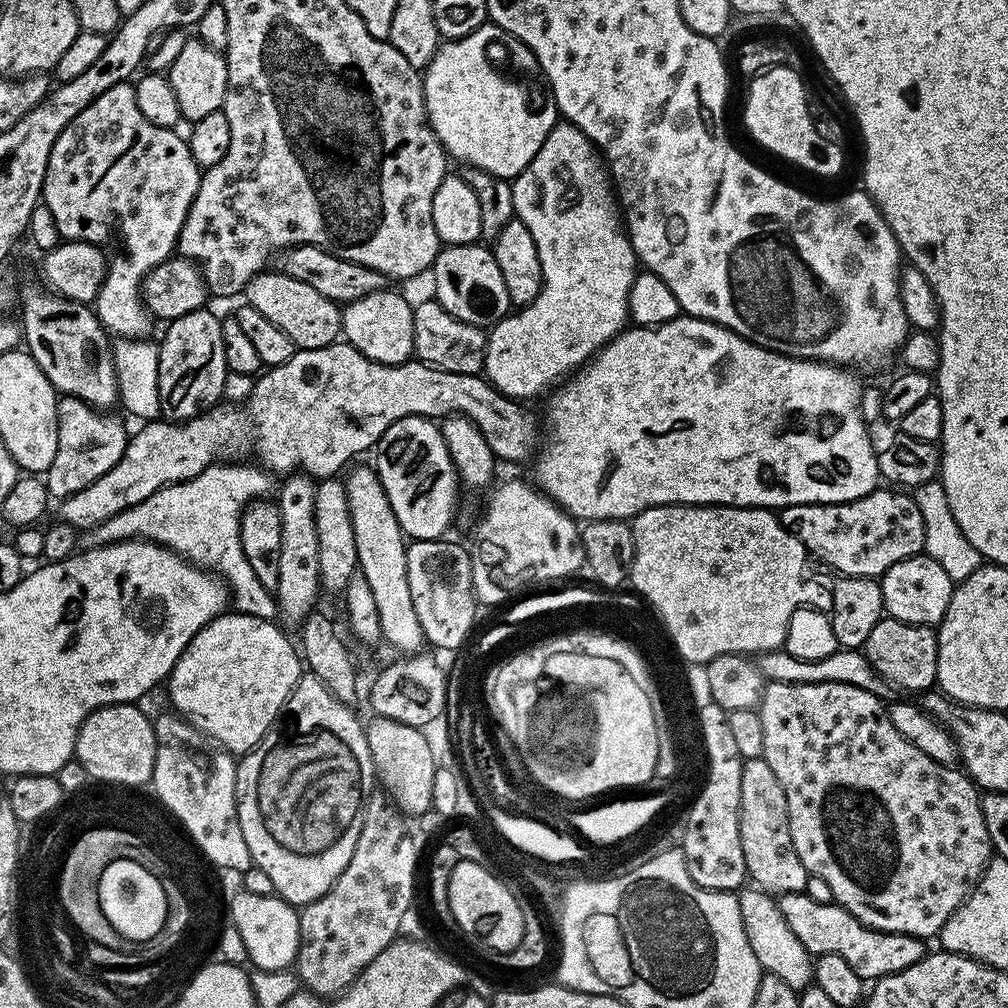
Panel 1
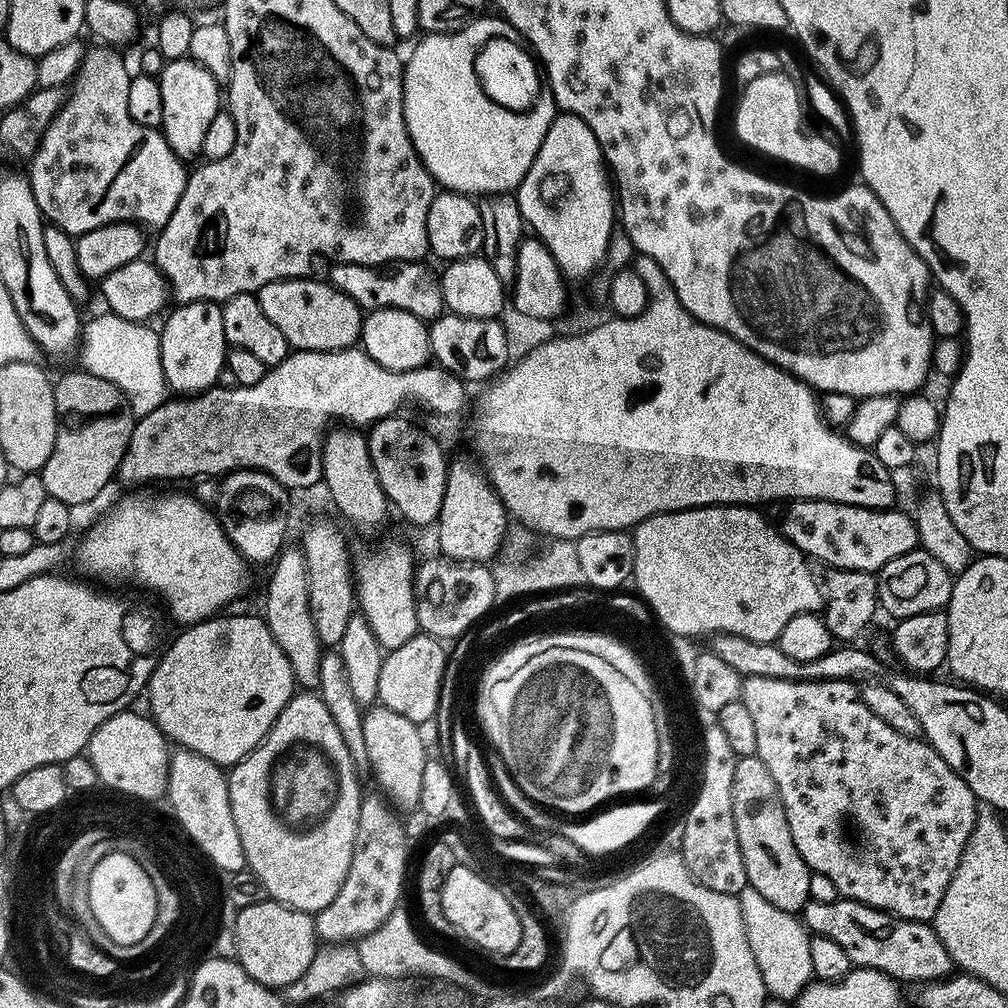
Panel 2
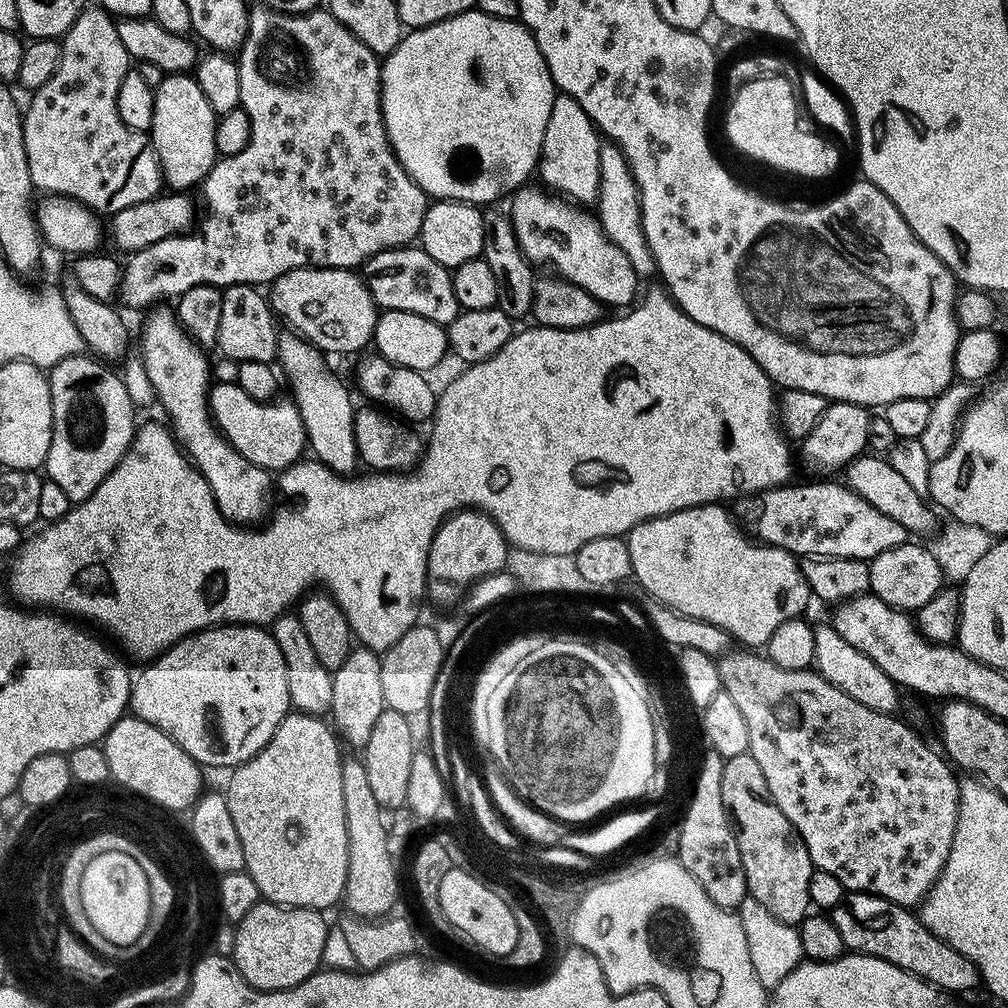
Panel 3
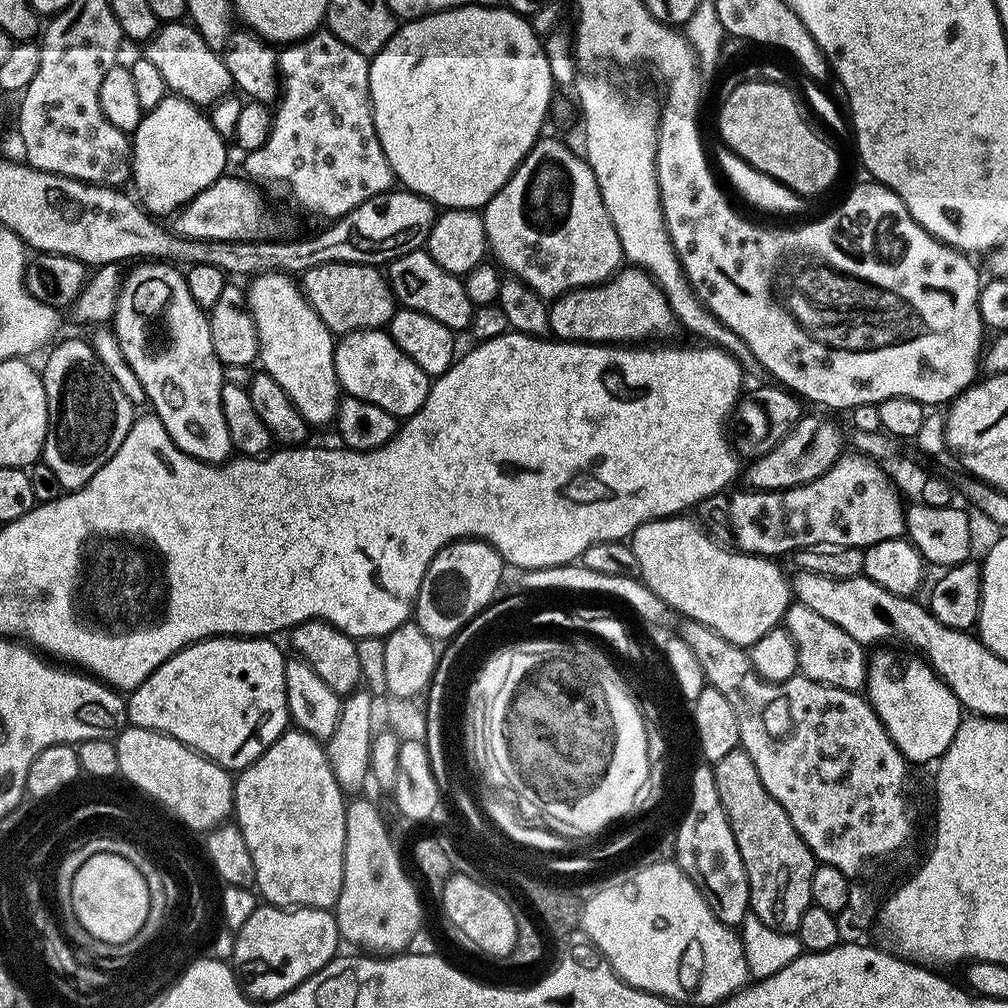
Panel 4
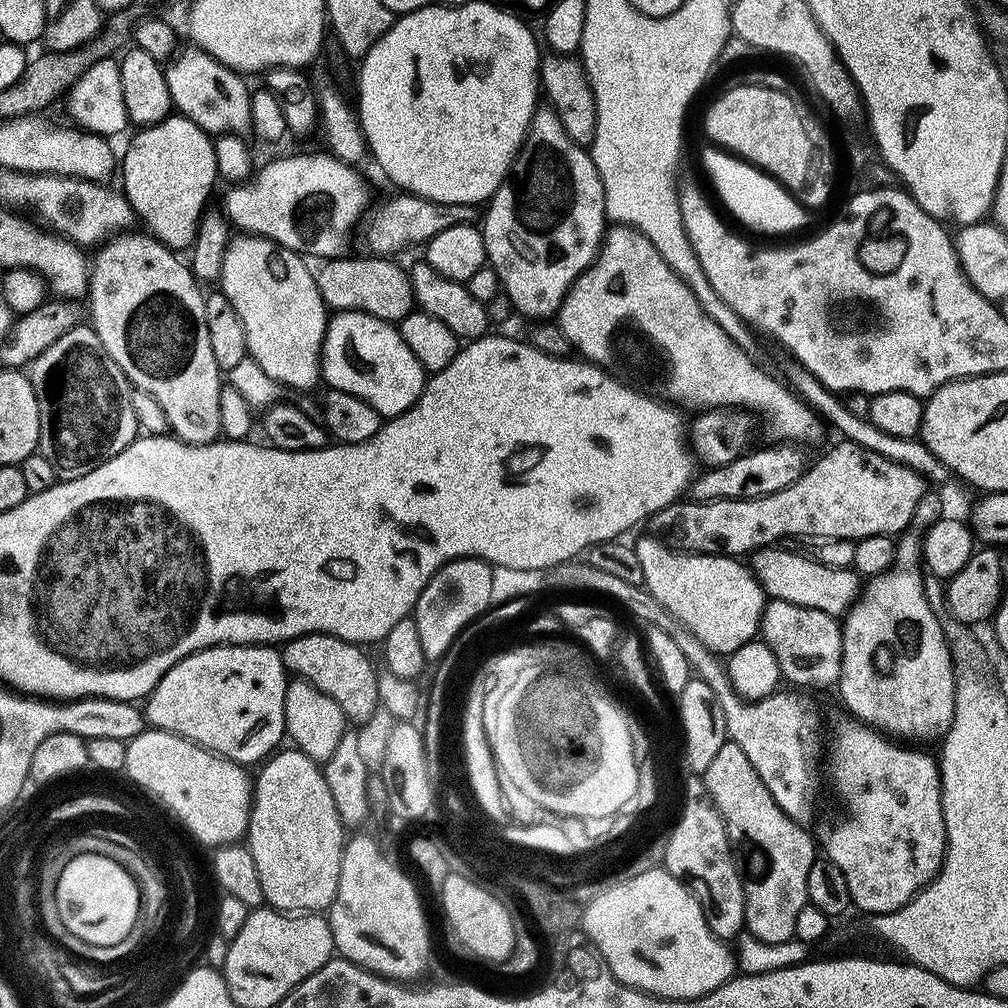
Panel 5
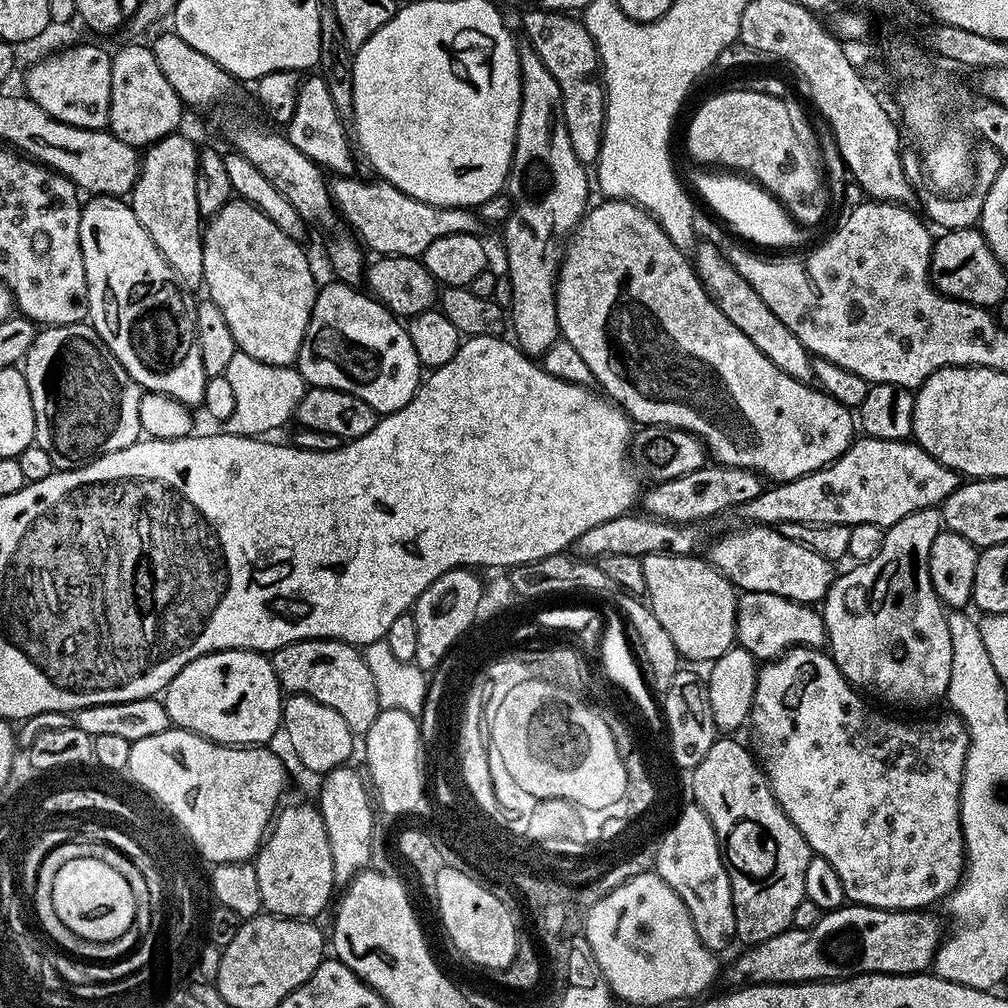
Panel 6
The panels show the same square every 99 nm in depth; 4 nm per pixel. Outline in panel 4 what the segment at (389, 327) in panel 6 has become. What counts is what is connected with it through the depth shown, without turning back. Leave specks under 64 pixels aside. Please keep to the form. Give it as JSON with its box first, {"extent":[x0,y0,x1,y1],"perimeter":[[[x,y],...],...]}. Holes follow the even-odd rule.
{"extent":[334,328,430,418],"perimeter":[[[359,328],[356,332],[343,333],[335,341],[334,370],[341,389],[347,395],[358,398],[362,402],[370,402],[374,406],[382,406],[390,415],[397,418],[412,416],[426,402],[426,394],[430,387],[430,377],[392,341],[387,331],[379,328]]]}

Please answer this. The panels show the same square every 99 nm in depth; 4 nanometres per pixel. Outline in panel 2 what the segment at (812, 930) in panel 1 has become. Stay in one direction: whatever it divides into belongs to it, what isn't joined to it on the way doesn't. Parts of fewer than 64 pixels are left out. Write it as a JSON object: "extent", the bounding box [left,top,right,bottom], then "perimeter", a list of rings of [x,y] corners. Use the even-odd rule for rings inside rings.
{"extent":[802,898,954,986],"perimeter":[[[843,898],[834,902],[812,900],[804,905],[802,919],[809,933],[825,936],[842,946],[846,958],[857,968],[873,968],[897,982],[915,986],[953,975],[954,965],[946,946],[938,938],[935,927],[923,920],[900,920],[889,912],[879,912],[857,900]]]}

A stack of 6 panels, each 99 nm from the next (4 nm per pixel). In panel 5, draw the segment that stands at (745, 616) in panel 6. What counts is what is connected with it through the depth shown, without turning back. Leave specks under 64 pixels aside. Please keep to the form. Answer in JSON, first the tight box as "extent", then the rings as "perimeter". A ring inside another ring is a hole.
{"extent":[759,599,844,690],"perimeter":[[[769,599],[764,606],[764,617],[760,620],[759,635],[770,646],[770,650],[774,650],[780,675],[787,683],[788,680],[792,683],[789,685],[806,688],[804,690],[839,685],[844,630],[837,617],[817,608],[794,606],[794,602]]]}

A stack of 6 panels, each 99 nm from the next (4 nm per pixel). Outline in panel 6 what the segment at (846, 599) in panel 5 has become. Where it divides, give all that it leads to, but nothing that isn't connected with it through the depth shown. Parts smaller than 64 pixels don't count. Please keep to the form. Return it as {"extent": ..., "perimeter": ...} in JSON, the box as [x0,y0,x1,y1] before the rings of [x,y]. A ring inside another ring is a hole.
{"extent":[706,524,838,606],"perimeter":[[[752,524],[737,532],[728,532],[721,540],[716,540],[708,548],[706,559],[740,592],[765,592],[778,594],[799,604],[816,606],[830,590],[838,572],[833,561],[806,550],[794,542],[776,526]]]}

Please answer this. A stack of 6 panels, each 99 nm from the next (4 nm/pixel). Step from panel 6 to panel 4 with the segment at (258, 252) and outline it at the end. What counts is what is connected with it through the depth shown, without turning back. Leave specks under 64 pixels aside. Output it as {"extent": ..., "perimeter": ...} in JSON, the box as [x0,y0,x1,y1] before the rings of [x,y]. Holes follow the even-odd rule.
{"extent":[246,272,342,426],"perimeter":[[[270,272],[261,276],[255,277],[251,281],[252,285],[247,285],[246,288],[246,303],[248,305],[248,311],[251,312],[254,318],[254,326],[258,330],[258,342],[260,343],[260,354],[258,357],[259,363],[262,365],[263,371],[270,374],[270,378],[274,378],[274,382],[278,382],[278,386],[282,386],[282,390],[286,390],[286,394],[290,394],[290,398],[294,402],[296,409],[302,414],[302,418],[310,426],[316,426],[316,424],[328,424],[331,425],[336,418],[336,409],[339,408],[342,396],[342,389],[338,378],[336,377],[336,371],[334,370],[334,354],[336,353],[336,346],[334,343],[334,334],[328,327],[322,322],[322,318],[318,318],[316,311],[309,306],[308,299],[305,298],[301,285],[296,284],[295,279],[291,275],[284,275],[283,272]]]}

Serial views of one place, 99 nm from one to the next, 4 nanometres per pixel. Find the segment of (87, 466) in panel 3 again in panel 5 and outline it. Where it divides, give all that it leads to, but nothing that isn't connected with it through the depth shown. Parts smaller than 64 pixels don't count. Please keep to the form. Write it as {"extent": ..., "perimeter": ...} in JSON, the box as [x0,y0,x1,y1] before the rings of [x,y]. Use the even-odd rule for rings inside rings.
{"extent":[30,326,138,480],"perimeter":[[[81,326],[62,334],[54,346],[46,346],[42,354],[30,365],[30,379],[34,386],[34,394],[38,398],[38,414],[40,415],[39,455],[44,456],[54,466],[60,480],[82,478],[82,474],[90,474],[102,462],[114,458],[126,446],[137,439],[138,429],[134,418],[134,402],[132,401],[133,385],[128,375],[106,354],[106,346],[98,338],[98,334],[90,326]]]}

